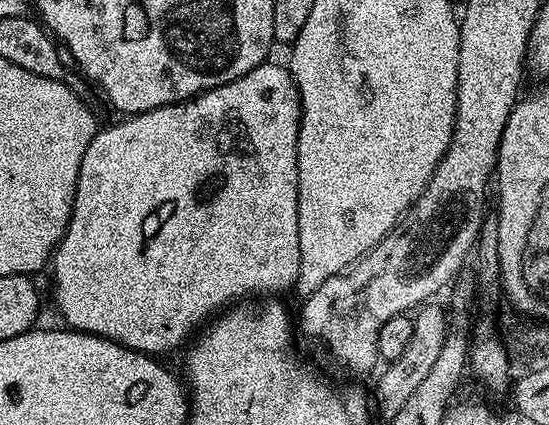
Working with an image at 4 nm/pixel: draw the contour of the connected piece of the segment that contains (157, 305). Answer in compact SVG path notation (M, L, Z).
M266 60L251 68L251 72L239 76L239 80L231 80L214 90L204 90L185 102L172 102L169 106L130 114L120 120L122 122L106 130L105 127L98 129L91 144L87 144L87 152L83 152L79 180L75 184L73 211L51 259L53 302L68 329L106 338L141 354L162 356L172 350L180 351L214 315L242 300L252 299L249 298L252 294L277 296L280 290L292 291L296 287L299 276L297 141L301 127L301 97L295 80L284 65L276 66L273 60Z

